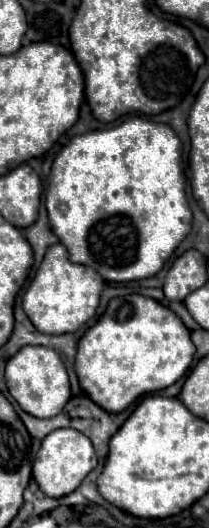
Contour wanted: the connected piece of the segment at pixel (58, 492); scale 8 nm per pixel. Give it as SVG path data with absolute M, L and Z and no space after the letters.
M55 429L43 439L41 449L35 456L33 479L37 481L39 489L45 495L59 499L59 497L73 493L81 485L85 475L91 469L95 469L95 465L97 465L97 457L95 457L95 451L93 451L89 437L85 437L77 429Z

